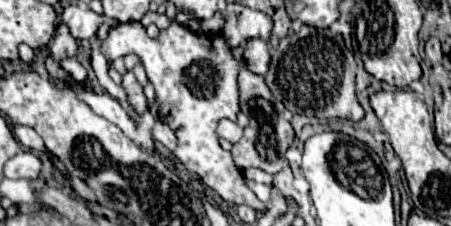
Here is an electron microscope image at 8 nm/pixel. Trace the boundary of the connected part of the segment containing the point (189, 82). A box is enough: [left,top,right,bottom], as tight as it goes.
[103,22,265,210]

